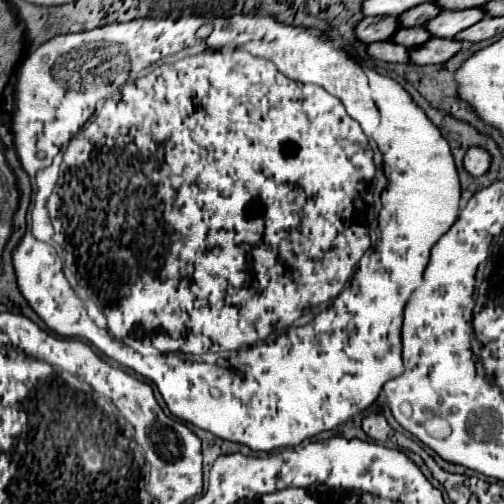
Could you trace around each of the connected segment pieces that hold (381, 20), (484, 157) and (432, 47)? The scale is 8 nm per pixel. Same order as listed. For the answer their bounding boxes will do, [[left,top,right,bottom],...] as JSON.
[[354,17,400,43],[464,147,490,177],[408,39,462,65]]

